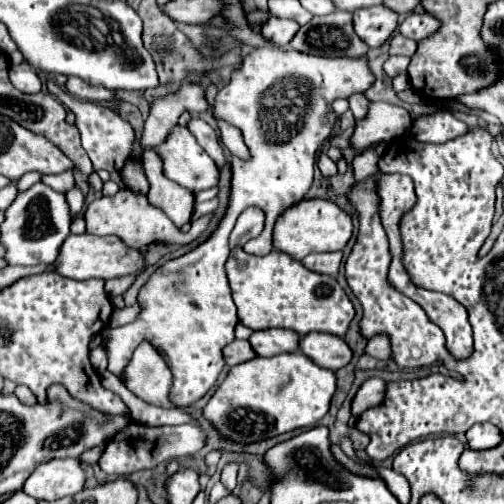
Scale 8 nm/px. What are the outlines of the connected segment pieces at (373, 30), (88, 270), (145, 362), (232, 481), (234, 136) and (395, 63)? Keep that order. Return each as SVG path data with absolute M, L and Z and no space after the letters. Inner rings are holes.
M383 5L359 9L353 15L353 27L355 33L369 45L369 47L381 47L397 29L397 15L389 11Z
M69 235L65 243L59 249L57 259L53 261L55 273L67 277L67 279L113 279L121 275L129 275L135 271L143 271L145 261L139 255L139 251L127 247L119 237L97 237L97 235Z
M142 342L135 349L131 363L125 369L127 389L151 405L173 407L169 401L171 381L173 381L173 375L165 365L163 357L149 342Z
M227 465L225 469L223 469L223 473L221 473L221 483L225 485L225 489L229 491L229 493L233 493L233 489L235 489L235 485L237 485L237 465Z
M216 120L220 132L220 140L231 154L248 160L249 151L243 141L242 134L239 129L222 120Z
M389 57L389 59L385 61L383 69L385 69L385 73L393 79L393 77L397 77L399 73L405 73L405 71L407 71L409 61L411 61L409 57Z

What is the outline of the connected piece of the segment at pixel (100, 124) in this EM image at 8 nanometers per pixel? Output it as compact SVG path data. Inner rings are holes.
M51 80L48 81L47 88L51 94L57 95L61 99L61 103L65 103L75 113L75 127L81 133L81 143L83 143L83 149L87 151L87 155L93 163L93 169L95 171L107 169L109 173L121 171L123 165L133 157L133 147L135 147L133 127L125 119L121 119L115 111L111 111L107 107L101 107L101 105L95 105L95 103L83 103L83 101L73 99L67 91L63 91L59 85Z

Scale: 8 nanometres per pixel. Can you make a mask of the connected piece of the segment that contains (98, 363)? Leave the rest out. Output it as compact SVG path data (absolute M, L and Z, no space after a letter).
M103 341L97 349L91 351L91 365L93 365L99 373L103 373L103 371L107 369L107 345L105 345L105 341Z

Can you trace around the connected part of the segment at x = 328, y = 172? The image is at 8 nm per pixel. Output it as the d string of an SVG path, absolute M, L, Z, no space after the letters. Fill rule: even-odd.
M321 153L317 167L321 169L321 173L323 173L325 177L333 177L333 175L337 175L337 165L335 165L333 159L329 159L327 153Z

